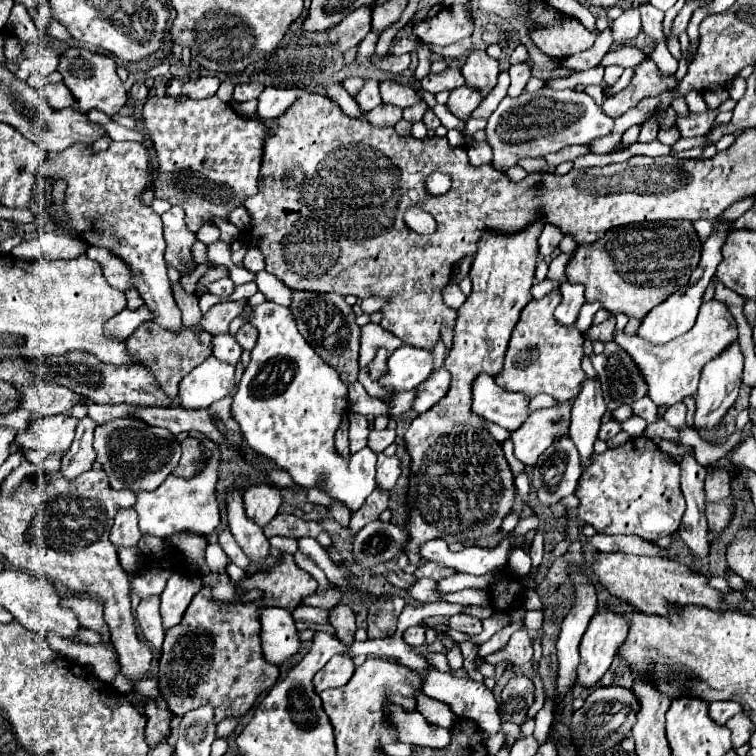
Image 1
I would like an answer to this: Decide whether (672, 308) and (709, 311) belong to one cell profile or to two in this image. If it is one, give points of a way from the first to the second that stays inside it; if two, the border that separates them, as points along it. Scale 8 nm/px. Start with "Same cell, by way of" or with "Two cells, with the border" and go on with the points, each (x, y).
Two cells, with the border (635, 335), (638, 335), (642, 340), (646, 340), (650, 344), (667, 344), (670, 340), (674, 340), (674, 338), (685, 334), (694, 327), (703, 302)

